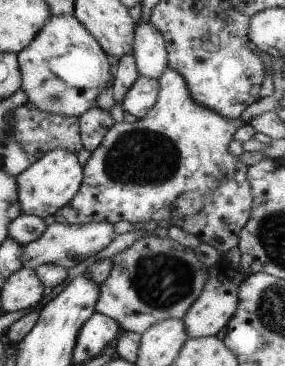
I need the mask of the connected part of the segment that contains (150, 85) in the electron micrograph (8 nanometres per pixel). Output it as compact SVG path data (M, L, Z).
M138 75L134 84L124 93L121 109L134 118L142 118L157 99L159 84L157 80Z

